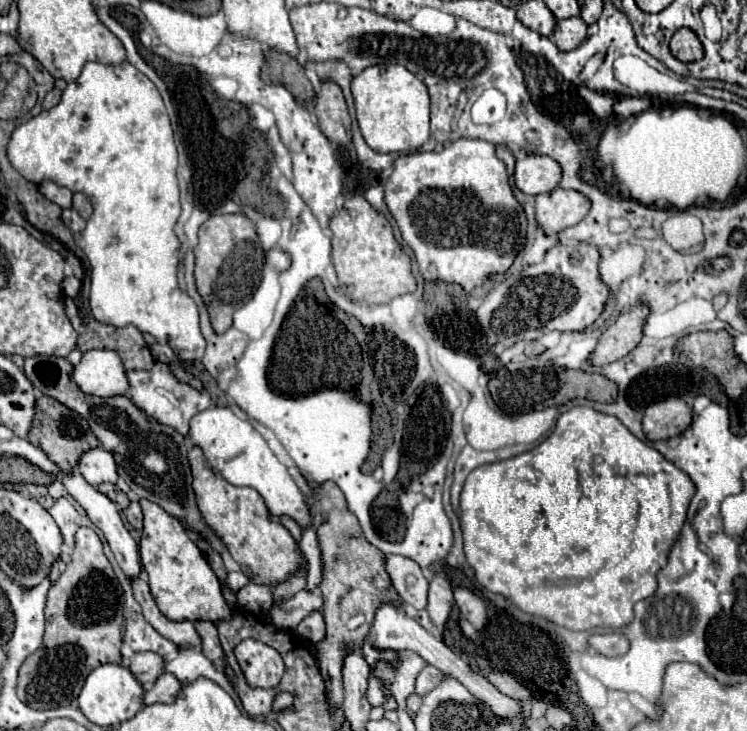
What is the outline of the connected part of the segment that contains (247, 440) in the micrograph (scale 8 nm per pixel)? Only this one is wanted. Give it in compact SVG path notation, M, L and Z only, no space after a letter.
M212 406L212 408L196 414L190 422L188 438L192 440L192 444L202 448L208 464L216 472L220 472L230 484L256 488L262 494L262 498L274 518L288 514L290 518L296 520L298 526L312 524L304 494L300 492L300 488L288 474L286 466L274 456L274 452L268 448L266 440L252 428L252 424L246 420L240 420L230 408Z

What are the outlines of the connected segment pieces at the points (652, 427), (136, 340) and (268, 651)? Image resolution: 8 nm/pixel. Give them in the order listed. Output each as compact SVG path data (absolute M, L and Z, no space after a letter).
M666 398L650 404L644 412L642 424L650 440L664 440L682 434L692 422L692 408L682 398Z
M84 306L84 310L86 310L84 332L78 338L80 350L86 352L86 350L94 350L94 348L110 348L110 350L118 352L118 356L122 358L122 364L126 368L150 370L154 366L150 348L144 342L142 332L136 326L124 326L124 328L106 326L90 314L88 306Z
M246 638L234 648L234 654L250 686L268 688L274 686L274 682L282 680L284 674L282 656L264 642Z

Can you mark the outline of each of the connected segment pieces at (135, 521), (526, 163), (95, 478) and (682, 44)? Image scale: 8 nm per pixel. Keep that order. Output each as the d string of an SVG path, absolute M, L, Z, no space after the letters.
M132 500L130 502L130 506L128 506L128 510L124 512L124 516L126 516L126 520L140 532L142 530L142 508L140 508L140 502L138 500Z
M528 154L518 158L514 172L516 186L532 196L552 192L562 180L562 166L554 158L542 154Z
M94 448L86 452L78 462L78 472L86 478L88 484L98 486L102 482L116 484L118 472L116 472L116 460L114 456L104 448Z
M680 28L670 40L670 50L680 62L694 62L704 56L704 46L690 28Z

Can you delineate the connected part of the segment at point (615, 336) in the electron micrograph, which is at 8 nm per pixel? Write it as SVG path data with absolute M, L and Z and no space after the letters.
M638 304L626 312L622 312L616 322L612 322L606 332L600 336L590 362L594 366L604 366L614 360L620 360L630 350L634 350L642 338L642 326L650 314L646 304Z

